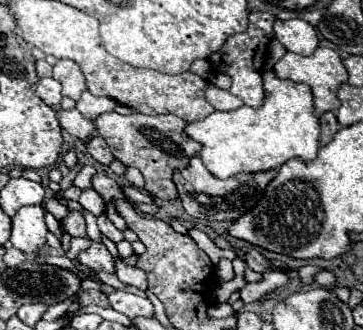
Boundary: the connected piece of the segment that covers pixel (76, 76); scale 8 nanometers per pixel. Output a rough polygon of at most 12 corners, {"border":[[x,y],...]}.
{"border":[[59,59],[53,77],[63,95],[79,99],[85,77],[71,59]]}

